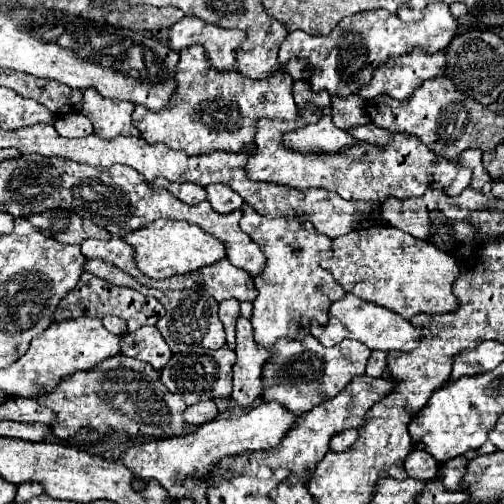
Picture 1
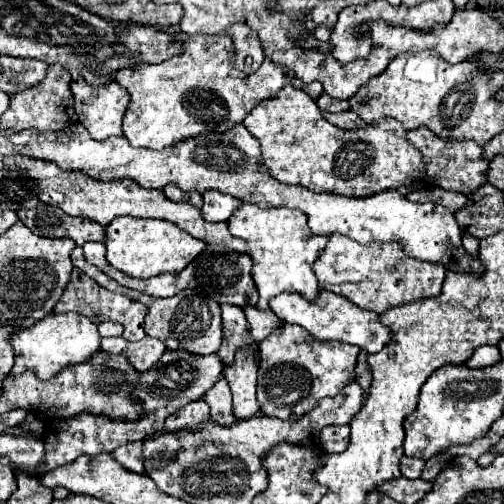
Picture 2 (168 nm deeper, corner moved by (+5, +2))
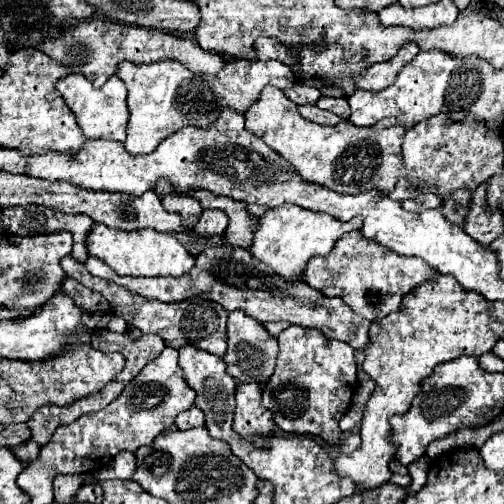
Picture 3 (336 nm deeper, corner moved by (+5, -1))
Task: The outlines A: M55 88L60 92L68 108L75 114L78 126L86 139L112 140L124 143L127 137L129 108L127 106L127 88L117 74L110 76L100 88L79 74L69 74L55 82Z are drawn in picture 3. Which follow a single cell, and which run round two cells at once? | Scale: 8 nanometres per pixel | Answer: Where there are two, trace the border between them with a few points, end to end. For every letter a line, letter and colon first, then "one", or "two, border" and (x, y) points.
A: one

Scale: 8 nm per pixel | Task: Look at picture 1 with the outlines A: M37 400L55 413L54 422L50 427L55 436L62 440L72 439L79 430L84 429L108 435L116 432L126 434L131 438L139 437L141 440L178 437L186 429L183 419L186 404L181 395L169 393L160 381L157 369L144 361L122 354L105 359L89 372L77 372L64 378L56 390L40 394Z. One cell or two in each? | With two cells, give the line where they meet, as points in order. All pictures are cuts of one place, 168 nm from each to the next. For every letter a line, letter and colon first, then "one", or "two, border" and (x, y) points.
A: one

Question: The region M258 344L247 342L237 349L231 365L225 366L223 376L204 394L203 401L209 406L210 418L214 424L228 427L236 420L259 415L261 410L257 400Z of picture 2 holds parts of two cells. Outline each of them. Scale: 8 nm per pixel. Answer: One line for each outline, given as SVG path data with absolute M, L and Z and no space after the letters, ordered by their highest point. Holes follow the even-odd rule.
M247 342L237 349L231 365L225 366L223 376L233 397L233 412L237 420L259 415L257 400L258 344Z
M220 376L216 385L204 394L203 401L209 406L210 418L214 424L228 427L237 420L233 412L233 397L228 382Z

